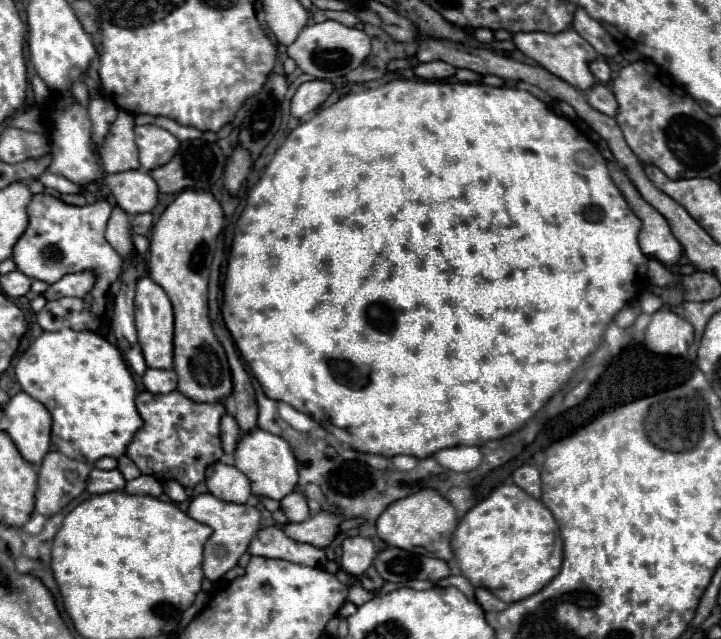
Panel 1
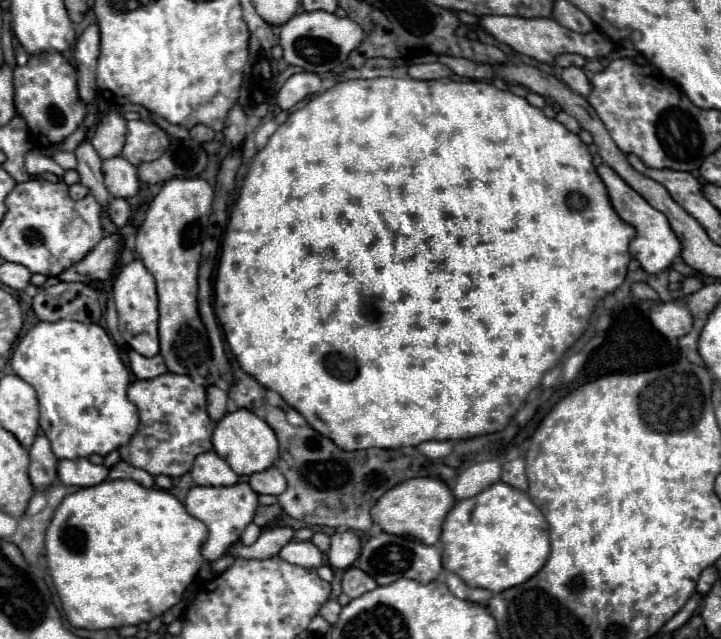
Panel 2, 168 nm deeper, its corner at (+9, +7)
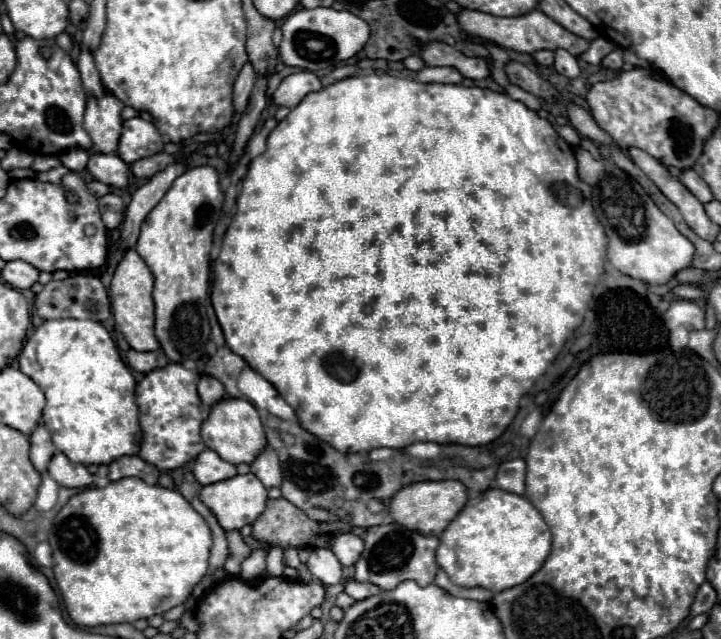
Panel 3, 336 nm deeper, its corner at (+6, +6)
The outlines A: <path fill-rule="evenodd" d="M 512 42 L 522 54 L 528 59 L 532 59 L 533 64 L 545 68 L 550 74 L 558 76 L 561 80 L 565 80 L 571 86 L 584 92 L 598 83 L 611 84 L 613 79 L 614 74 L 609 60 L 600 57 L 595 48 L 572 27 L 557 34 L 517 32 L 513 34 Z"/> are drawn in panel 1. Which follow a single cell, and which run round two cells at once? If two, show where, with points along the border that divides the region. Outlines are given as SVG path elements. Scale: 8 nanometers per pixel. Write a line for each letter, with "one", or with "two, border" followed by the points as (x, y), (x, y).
A: two, border (599, 56), (588, 66), (598, 82)

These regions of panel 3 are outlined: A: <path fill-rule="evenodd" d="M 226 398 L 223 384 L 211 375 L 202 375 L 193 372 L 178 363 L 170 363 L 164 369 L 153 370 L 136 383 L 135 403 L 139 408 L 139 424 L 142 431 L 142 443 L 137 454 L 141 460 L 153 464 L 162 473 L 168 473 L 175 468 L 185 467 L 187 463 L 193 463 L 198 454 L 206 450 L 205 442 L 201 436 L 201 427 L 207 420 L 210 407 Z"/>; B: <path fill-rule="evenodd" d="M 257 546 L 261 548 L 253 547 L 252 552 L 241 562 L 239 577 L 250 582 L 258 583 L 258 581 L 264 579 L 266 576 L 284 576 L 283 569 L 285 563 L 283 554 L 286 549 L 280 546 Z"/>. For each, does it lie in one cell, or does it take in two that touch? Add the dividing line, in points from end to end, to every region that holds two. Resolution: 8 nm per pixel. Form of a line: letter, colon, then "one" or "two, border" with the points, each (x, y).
A: two, border (200, 376), (196, 386), (197, 393), (200, 400), (209, 407)
B: two, border (268, 547), (265, 559), (266, 575)

